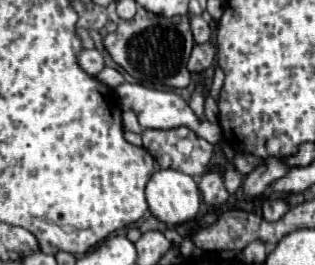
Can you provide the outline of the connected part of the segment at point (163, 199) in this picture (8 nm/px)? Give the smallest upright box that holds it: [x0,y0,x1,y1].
[146,169,200,225]

